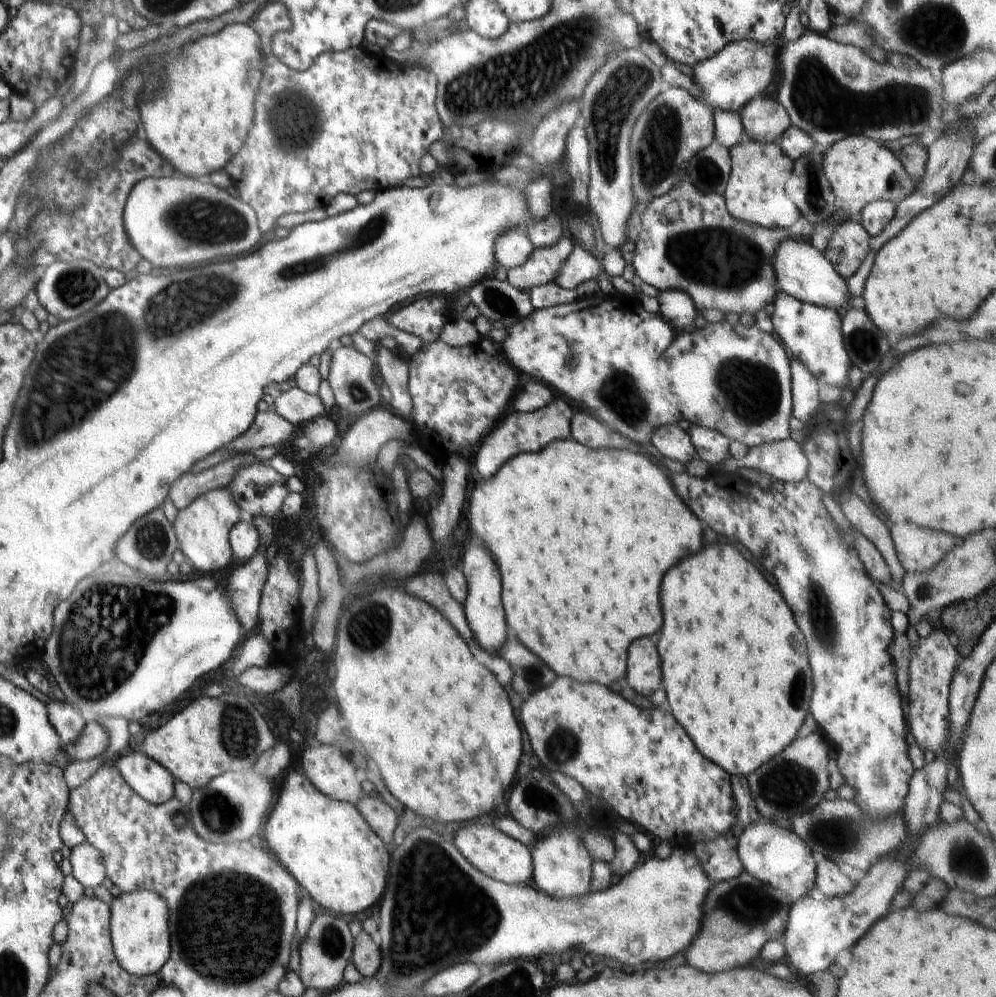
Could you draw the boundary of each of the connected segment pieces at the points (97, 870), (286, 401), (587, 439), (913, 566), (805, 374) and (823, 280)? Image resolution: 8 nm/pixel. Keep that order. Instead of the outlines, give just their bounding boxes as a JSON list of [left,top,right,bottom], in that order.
[[71,842,106,891],[274,387,328,427],[572,412,628,448],[889,522,959,572],[791,358,822,424],[774,238,860,313]]

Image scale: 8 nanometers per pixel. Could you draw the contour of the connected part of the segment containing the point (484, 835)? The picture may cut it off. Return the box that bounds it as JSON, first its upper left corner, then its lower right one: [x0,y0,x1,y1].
[452,824,532,884]

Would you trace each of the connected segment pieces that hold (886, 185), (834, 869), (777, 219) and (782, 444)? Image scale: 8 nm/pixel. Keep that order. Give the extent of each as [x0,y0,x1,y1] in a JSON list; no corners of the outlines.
[[822,136,916,214],[813,853,855,897],[722,139,802,230],[710,437,808,484]]

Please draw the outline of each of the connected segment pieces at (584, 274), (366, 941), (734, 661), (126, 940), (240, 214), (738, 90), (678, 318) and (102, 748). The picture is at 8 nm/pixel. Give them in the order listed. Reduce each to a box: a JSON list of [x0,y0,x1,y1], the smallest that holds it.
[[555,245,600,291],[351,930,382,977],[658,542,814,777],[109,890,171,976],[125,173,262,268],[692,40,778,112],[658,290,696,332],[65,721,108,762]]

